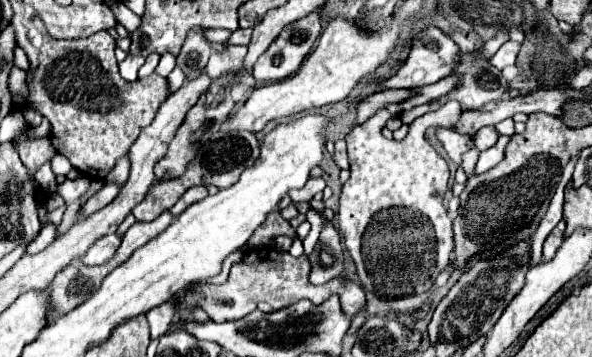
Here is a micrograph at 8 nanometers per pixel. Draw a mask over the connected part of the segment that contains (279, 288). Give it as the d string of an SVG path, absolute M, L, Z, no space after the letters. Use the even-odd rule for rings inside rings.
M272 247L256 249L246 255L246 259L230 269L230 277L222 285L206 285L206 283L196 283L188 291L184 291L182 297L176 299L176 319L178 321L188 321L192 319L192 313L196 307L204 309L212 321L224 323L224 321L234 321L242 319L248 313L256 309L256 303L260 299L271 303L274 311L282 307L288 307L300 301L300 299L310 299L312 303L322 303L322 299L328 299L338 291L338 279L326 283L326 285L310 285L308 283L308 271L310 263L308 257L292 257L288 253L278 253ZM222 301L222 303L220 303Z

